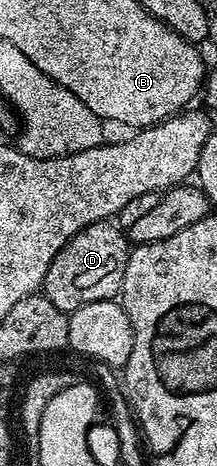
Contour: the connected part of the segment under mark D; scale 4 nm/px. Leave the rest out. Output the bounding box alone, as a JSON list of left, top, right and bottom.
[42,221,131,313]

